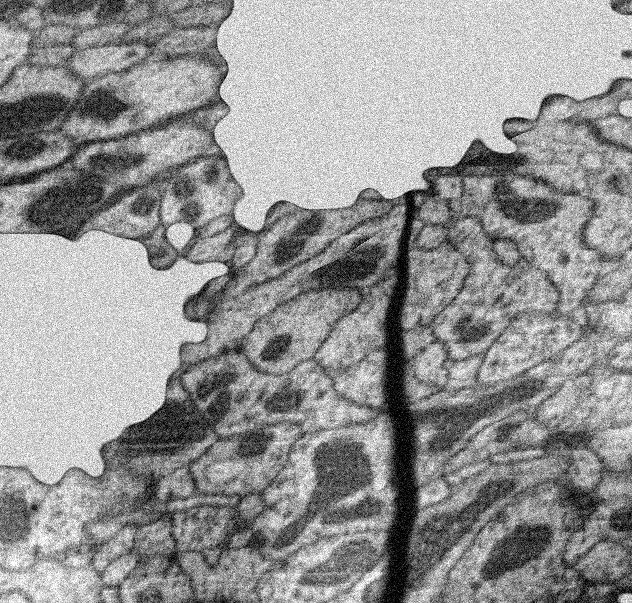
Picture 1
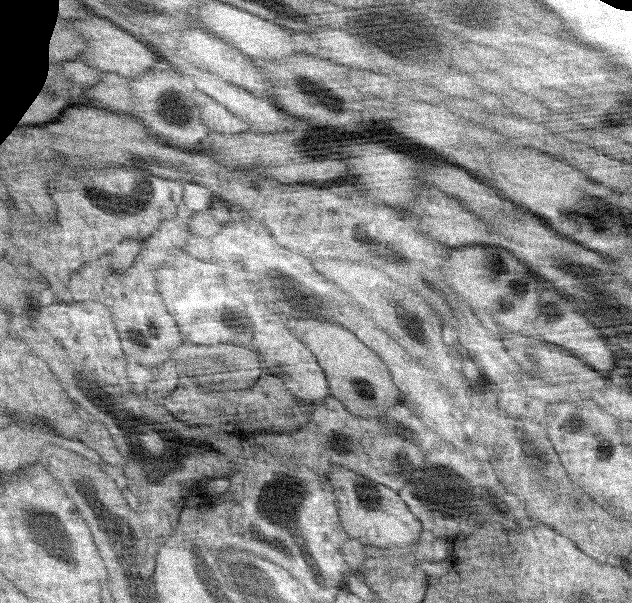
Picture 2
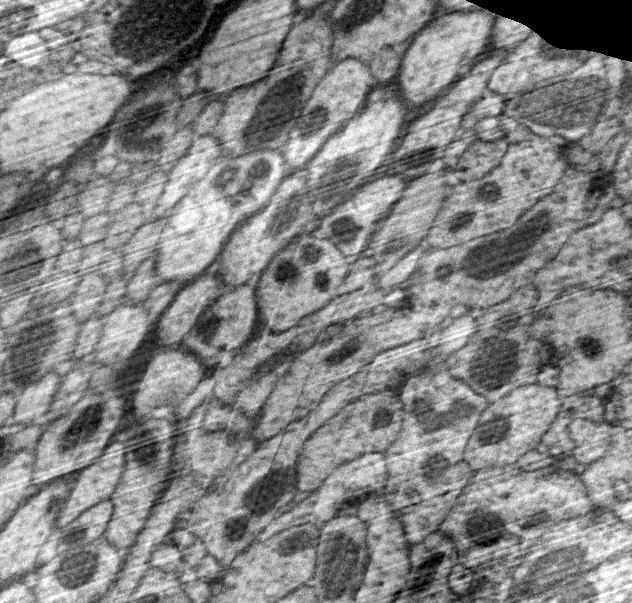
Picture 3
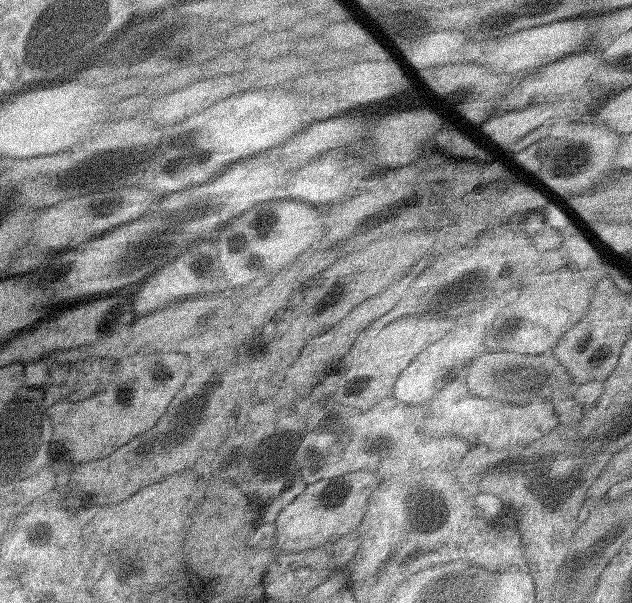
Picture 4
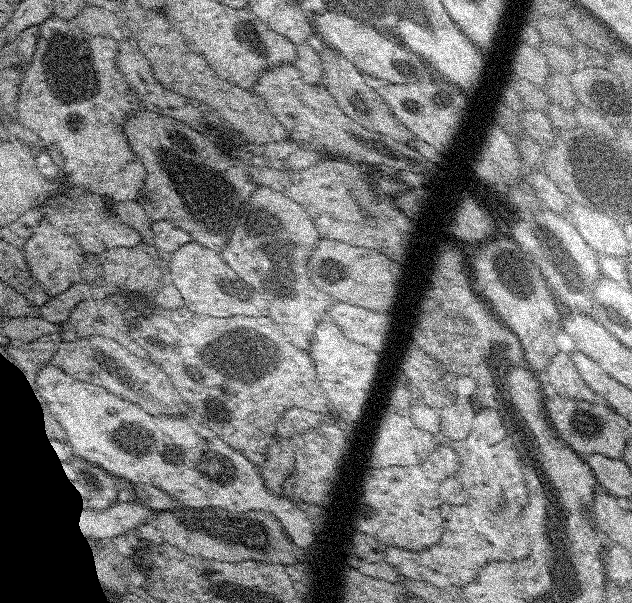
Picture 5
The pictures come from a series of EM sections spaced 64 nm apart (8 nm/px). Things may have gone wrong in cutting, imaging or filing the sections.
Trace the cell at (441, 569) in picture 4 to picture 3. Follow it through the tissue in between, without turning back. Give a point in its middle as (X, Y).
(568, 549)

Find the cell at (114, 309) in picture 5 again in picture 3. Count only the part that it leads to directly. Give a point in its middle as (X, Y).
(620, 461)

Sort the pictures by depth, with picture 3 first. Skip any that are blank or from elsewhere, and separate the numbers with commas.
3, 4, 2, 1, 5

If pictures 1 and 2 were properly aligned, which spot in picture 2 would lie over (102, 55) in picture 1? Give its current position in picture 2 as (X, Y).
(617, 169)

